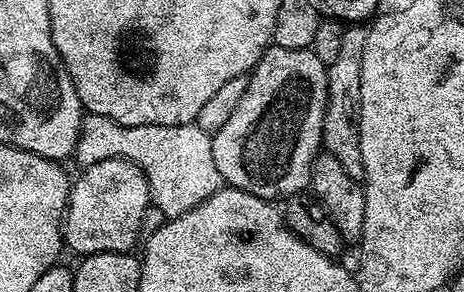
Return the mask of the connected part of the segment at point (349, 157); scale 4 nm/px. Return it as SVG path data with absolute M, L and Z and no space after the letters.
M344 27L341 50L337 54L337 59L327 65L327 105L323 119L322 147L326 155L337 158L345 174L349 174L349 178L357 181L363 179L361 142L359 141L359 99L361 98L361 58L366 41L366 27Z

